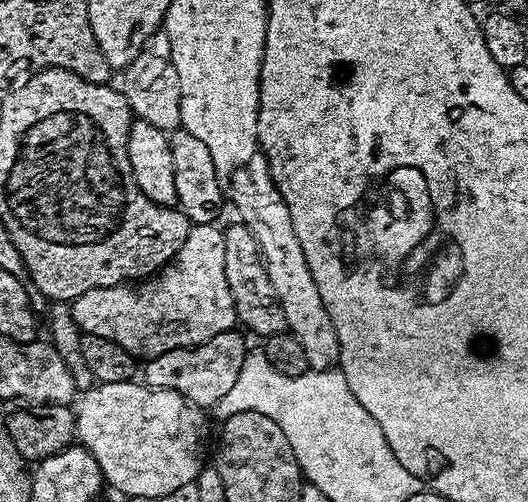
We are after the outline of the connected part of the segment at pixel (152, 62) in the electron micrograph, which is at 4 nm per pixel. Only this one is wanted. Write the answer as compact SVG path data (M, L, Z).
M164 31L155 32L150 36L143 50L135 56L134 62L123 69L121 76L123 82L120 90L127 98L132 113L137 119L150 122L152 126L158 126L159 129L167 132L175 131L181 125L181 87L170 54L169 36Z

